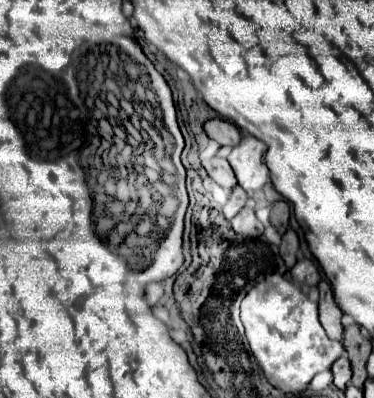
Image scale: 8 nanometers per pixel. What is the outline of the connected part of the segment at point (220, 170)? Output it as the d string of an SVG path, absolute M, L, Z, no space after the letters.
M220 157L208 159L208 161L204 161L204 169L222 189L232 191L236 187L236 175L234 175L234 171L226 159L220 159Z

